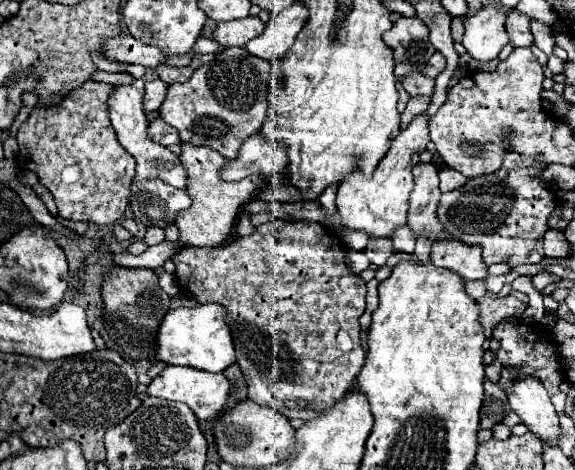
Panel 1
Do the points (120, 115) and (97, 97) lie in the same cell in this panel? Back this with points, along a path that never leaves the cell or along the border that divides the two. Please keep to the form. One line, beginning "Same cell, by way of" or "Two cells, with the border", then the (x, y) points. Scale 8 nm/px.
Two cells, with the border (116, 86), (115, 92), (112, 92), (109, 99), (108, 110), (110, 111), (111, 125), (115, 128), (119, 143), (137, 160), (136, 173), (132, 182)

